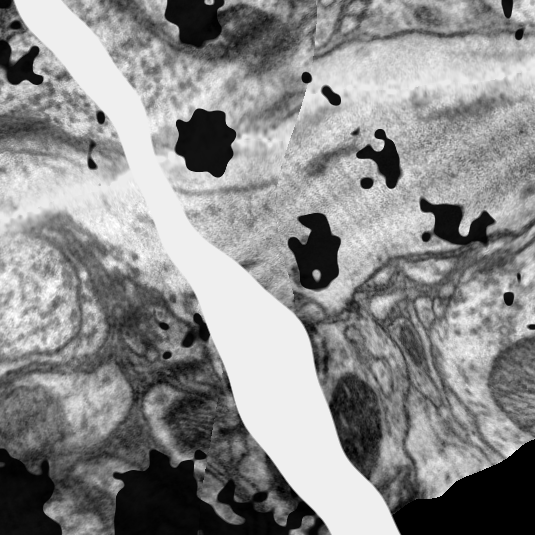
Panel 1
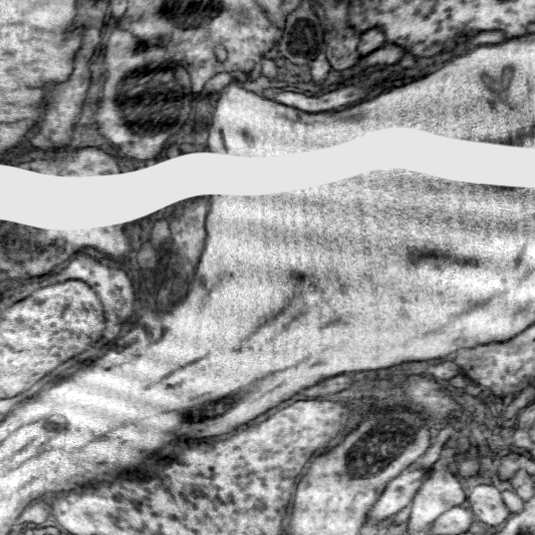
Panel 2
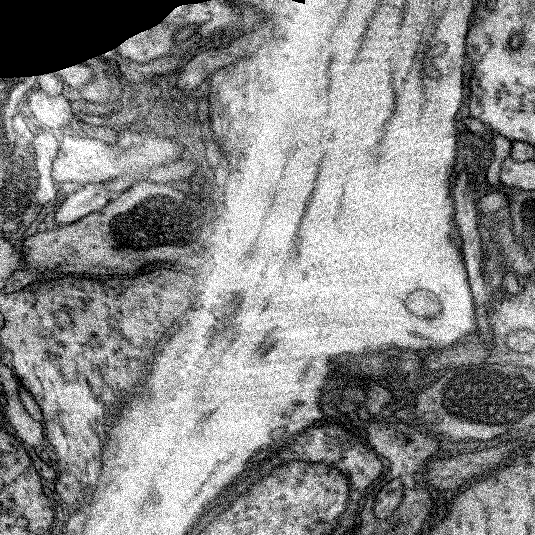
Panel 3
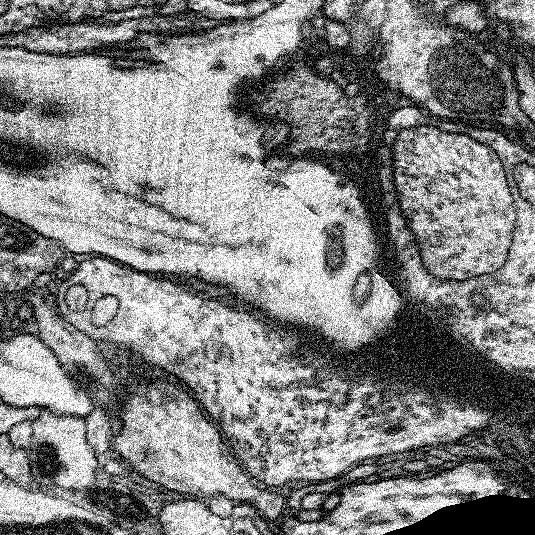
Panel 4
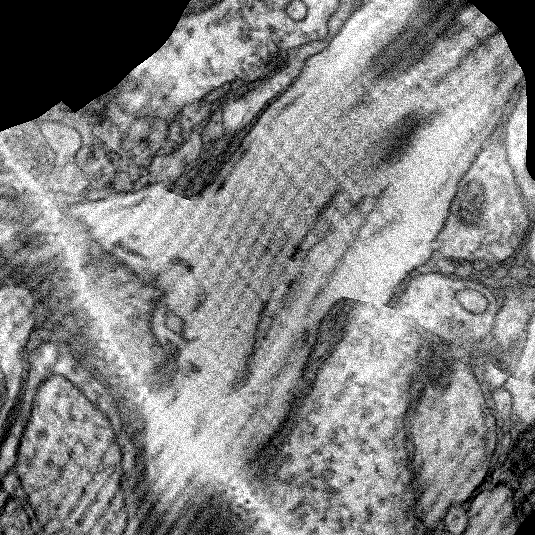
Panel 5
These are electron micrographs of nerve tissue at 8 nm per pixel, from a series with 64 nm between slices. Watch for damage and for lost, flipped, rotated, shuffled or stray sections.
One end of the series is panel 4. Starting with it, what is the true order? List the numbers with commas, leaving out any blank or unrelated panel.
4, 5, 1, 2, 3

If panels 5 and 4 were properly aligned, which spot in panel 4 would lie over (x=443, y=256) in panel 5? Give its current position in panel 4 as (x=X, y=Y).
(x=65, y=253)

